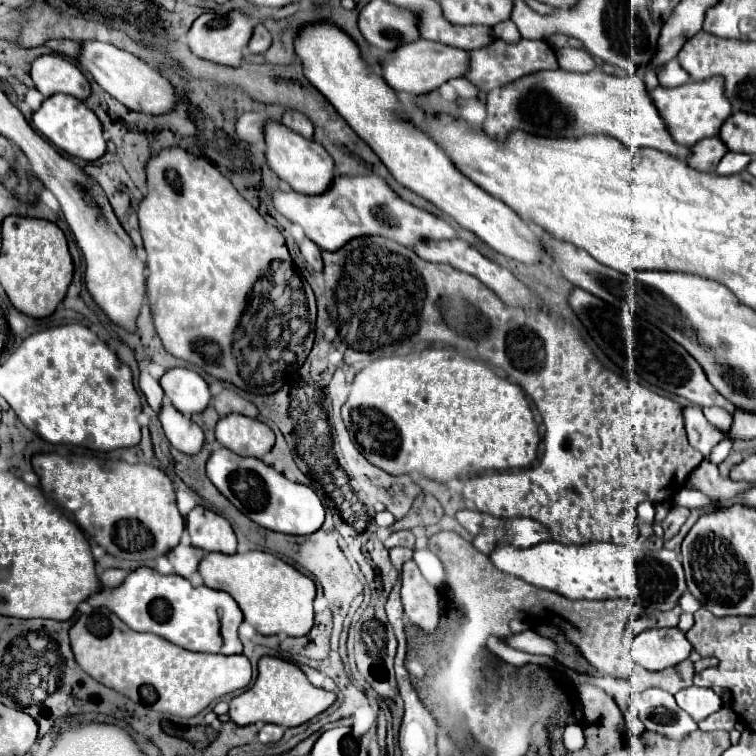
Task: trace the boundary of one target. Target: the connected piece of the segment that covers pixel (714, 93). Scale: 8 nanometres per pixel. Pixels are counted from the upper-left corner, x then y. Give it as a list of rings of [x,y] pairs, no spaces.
[[[713,76],[709,80],[687,82],[687,84],[677,86],[677,88],[657,86],[651,92],[651,98],[653,98],[655,106],[659,108],[665,124],[669,126],[673,138],[679,144],[695,146],[701,138],[719,136],[721,124],[733,114],[731,102],[725,98],[725,84],[723,84],[723,80],[725,78],[721,78],[721,76]]]

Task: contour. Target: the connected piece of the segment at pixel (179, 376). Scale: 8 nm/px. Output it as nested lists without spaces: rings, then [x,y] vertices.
[[[171,368],[159,380],[165,398],[181,410],[181,414],[199,414],[209,404],[209,388],[207,382],[189,368]]]

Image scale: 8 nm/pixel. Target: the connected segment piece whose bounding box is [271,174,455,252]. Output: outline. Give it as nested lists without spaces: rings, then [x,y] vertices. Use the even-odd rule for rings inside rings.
[[[377,174],[369,176],[335,176],[329,190],[317,196],[305,196],[301,192],[283,192],[273,190],[271,194],[273,206],[291,222],[299,224],[305,230],[305,236],[313,240],[323,250],[339,250],[345,242],[357,238],[357,236],[387,236],[395,242],[401,242],[403,246],[413,246],[415,240],[427,238],[427,240],[443,240],[443,238],[455,238],[455,230],[451,224],[447,224],[443,218],[429,214],[427,210],[421,210],[413,206],[411,202],[405,202],[399,198],[399,194],[393,194],[393,188],[385,184],[385,178]]]

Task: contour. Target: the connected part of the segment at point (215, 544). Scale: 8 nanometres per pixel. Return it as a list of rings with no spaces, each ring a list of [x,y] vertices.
[[[197,506],[187,514],[187,532],[191,544],[205,552],[231,550],[233,554],[237,550],[237,538],[231,524],[209,508]]]

